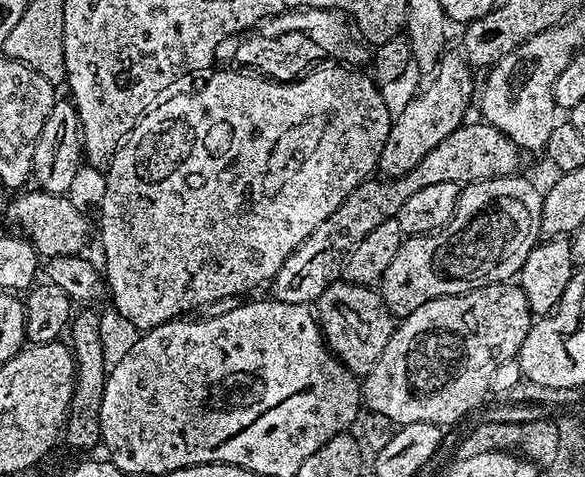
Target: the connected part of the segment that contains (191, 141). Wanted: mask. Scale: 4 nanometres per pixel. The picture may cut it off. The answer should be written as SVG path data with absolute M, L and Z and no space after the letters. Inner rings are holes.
M342 65L326 66L330 67L303 74L299 83L271 81L254 73L243 73L241 70L215 70L215 75L199 91L194 91L191 95L171 94L151 107L145 117L135 125L125 143L118 148L105 172L106 192L100 204L102 251L106 254L104 279L108 284L108 295L114 298L113 310L126 318L139 332L145 333L152 327L159 327L162 323L179 318L183 313L193 312L190 311L193 307L202 309L222 298L241 296L241 291L250 291L253 287L260 286L265 279L273 280L285 259L353 193L358 184L375 174L392 126L392 117L384 105L379 84L369 74L357 75L354 71L345 71L342 68L345 66Z

